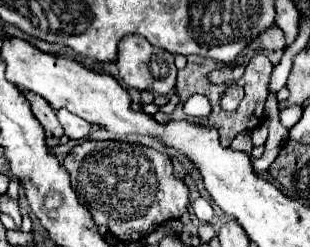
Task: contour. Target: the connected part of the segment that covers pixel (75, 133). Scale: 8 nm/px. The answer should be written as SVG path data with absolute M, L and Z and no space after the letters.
M58 110L58 120L64 128L64 134L70 138L70 140L82 140L86 138L86 134L90 132L90 124L78 116L74 116L72 112L68 110Z

